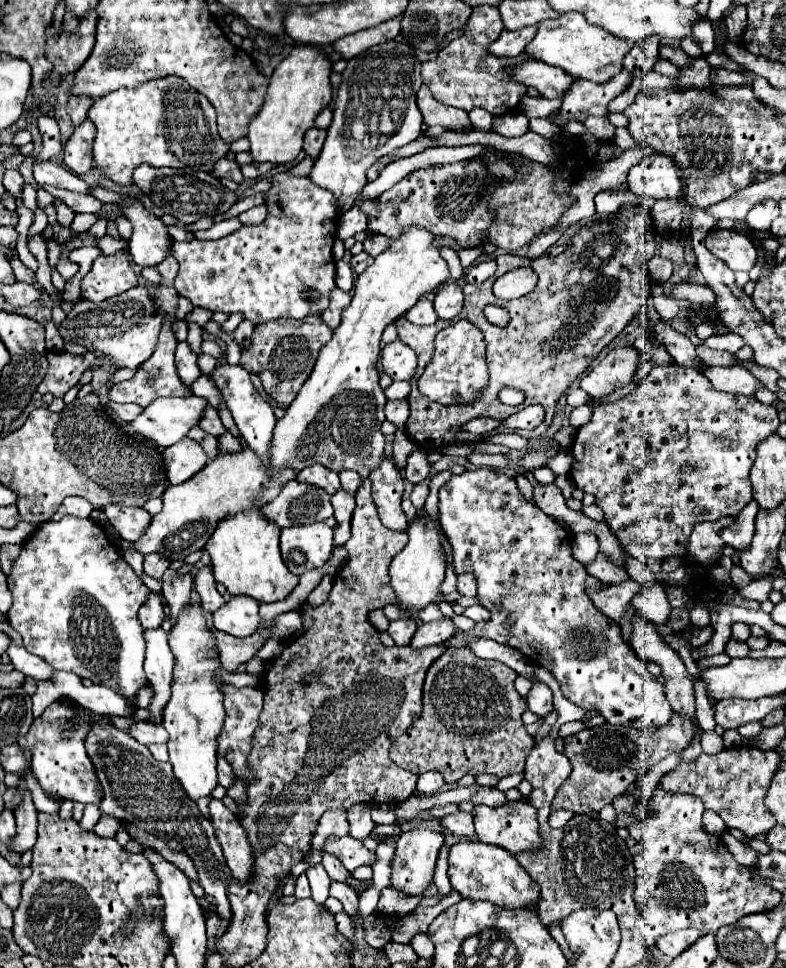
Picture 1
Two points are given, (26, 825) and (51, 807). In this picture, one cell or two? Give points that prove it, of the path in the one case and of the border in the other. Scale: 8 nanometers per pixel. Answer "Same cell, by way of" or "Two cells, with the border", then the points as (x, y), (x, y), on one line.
Two cells, with the border (24, 776), (26, 778), (29, 790), (31, 791), (32, 799), (35, 808), (38, 810), (38, 813)

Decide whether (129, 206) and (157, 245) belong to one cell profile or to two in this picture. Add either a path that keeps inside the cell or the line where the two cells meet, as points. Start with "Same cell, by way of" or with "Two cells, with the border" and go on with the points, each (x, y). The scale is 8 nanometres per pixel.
Same cell, by way of (140, 229)

